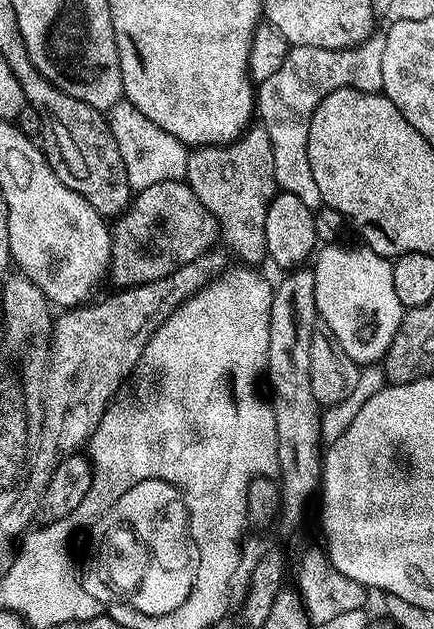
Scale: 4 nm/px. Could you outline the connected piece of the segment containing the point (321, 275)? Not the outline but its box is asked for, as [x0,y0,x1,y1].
[314,245,405,367]

